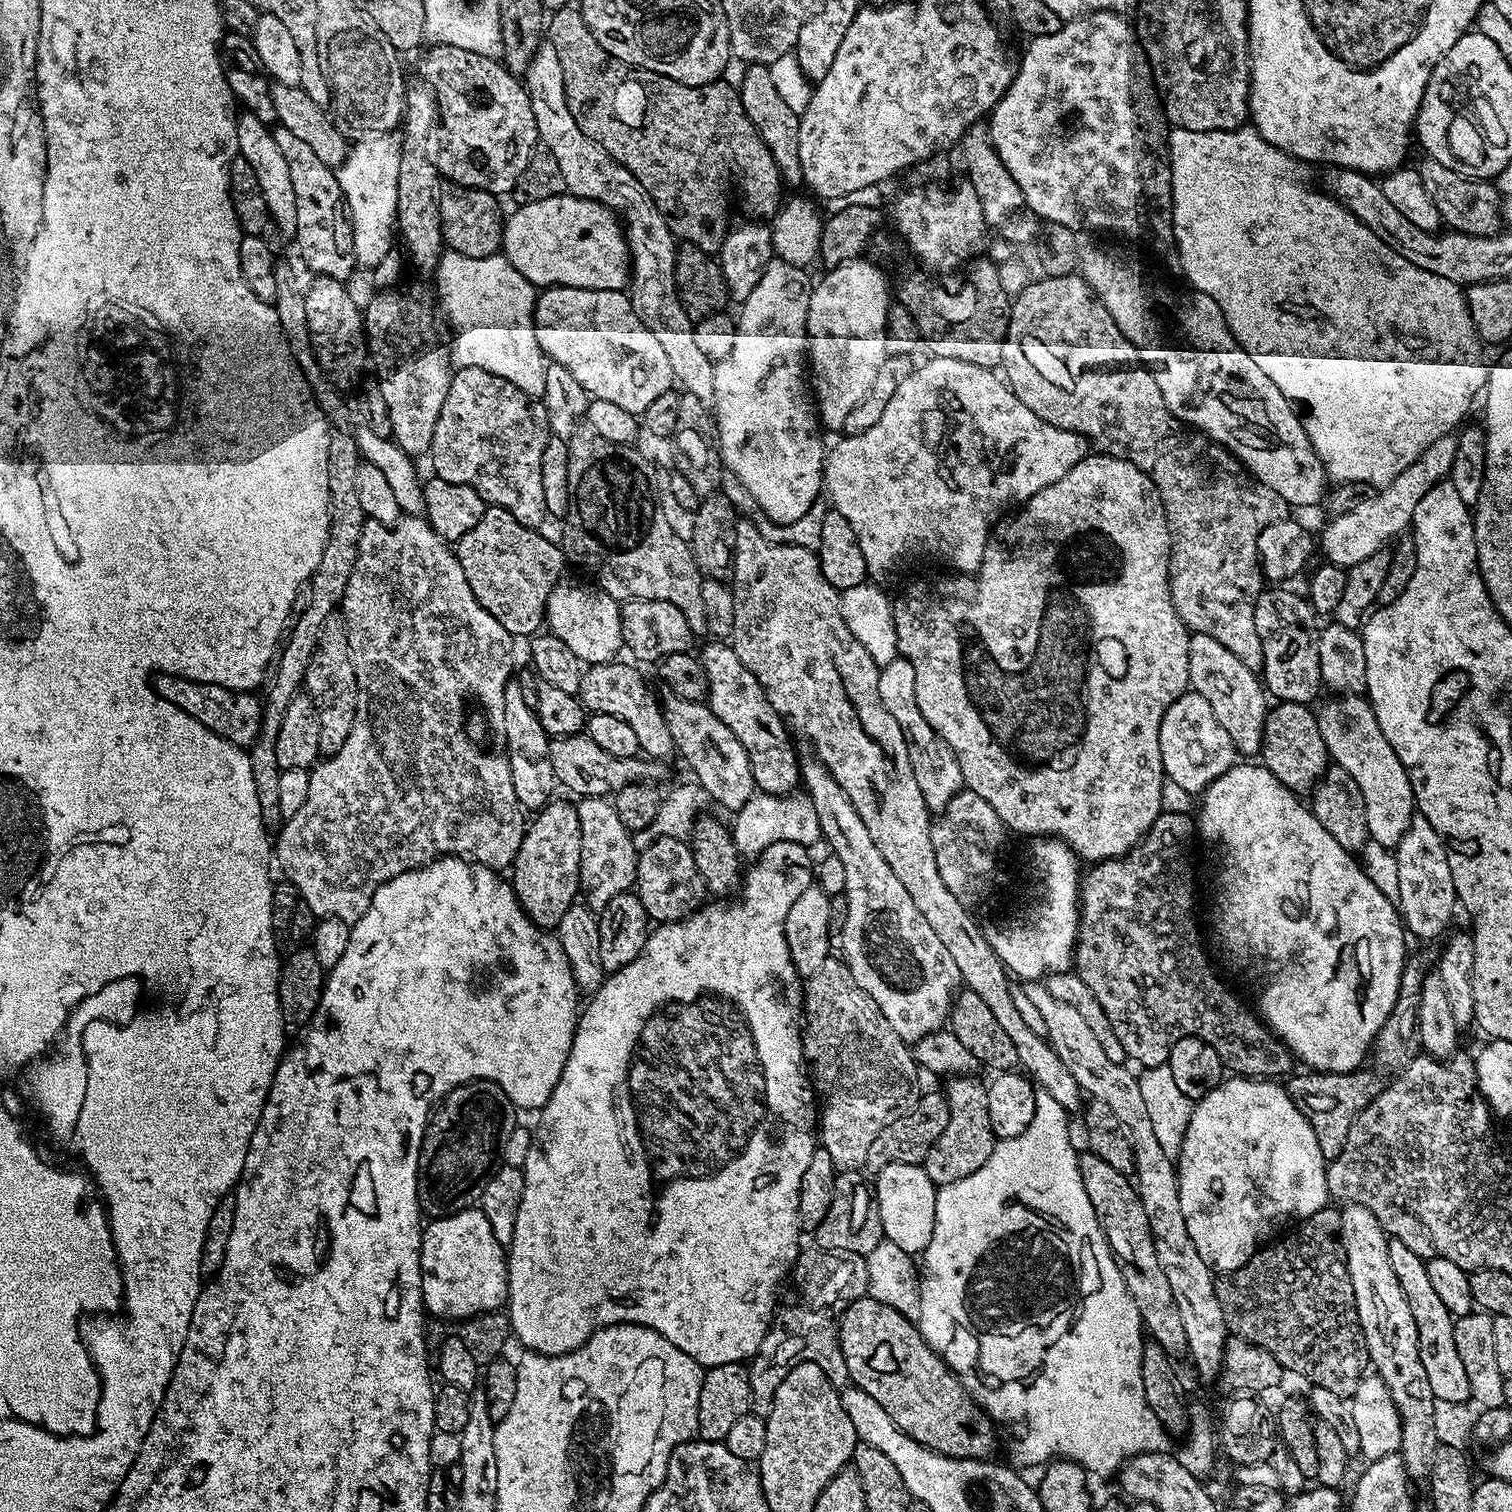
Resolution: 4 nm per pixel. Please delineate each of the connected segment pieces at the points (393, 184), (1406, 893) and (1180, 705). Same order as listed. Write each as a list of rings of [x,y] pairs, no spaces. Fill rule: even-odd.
[[[396,130],[357,139],[349,149],[348,156],[335,171],[339,188],[343,192],[343,203],[352,224],[352,237],[357,265],[368,270],[375,269],[382,258],[393,251],[396,238],[396,216],[398,200],[398,173],[401,166],[401,142],[403,135]]]
[[[1413,815],[1406,834],[1394,849],[1398,862],[1398,905],[1401,921],[1409,933],[1412,932],[1420,942],[1432,942],[1448,928],[1452,915],[1458,912],[1458,901],[1454,890],[1454,874],[1450,874],[1448,848],[1444,839],[1426,822],[1422,815]]]
[[[1191,690],[1170,702],[1160,727],[1160,749],[1165,777],[1171,783],[1173,780],[1182,791],[1195,794],[1203,793],[1205,788],[1209,788],[1213,781],[1230,770],[1238,760],[1234,742],[1230,734],[1222,730],[1218,718],[1214,718],[1210,702],[1206,702],[1201,692]]]

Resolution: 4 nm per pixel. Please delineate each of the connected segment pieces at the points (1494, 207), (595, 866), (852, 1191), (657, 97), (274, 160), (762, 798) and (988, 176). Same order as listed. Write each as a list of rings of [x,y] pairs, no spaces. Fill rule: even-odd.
[[[1424,158],[1418,168],[1418,174],[1422,178],[1422,186],[1426,186],[1428,200],[1438,206],[1438,214],[1441,221],[1453,232],[1465,232],[1471,236],[1494,236],[1502,228],[1502,195],[1495,183],[1484,178],[1473,178],[1450,166],[1442,166],[1442,162],[1431,158]]]
[[[581,797],[577,801],[579,826],[582,828],[582,862],[579,868],[581,893],[585,905],[599,914],[616,894],[635,885],[638,848],[613,803],[605,797]]]
[[[844,1170],[834,1182],[834,1202],[826,1210],[826,1218],[816,1227],[815,1243],[826,1250],[846,1250],[867,1257],[881,1240],[885,1239],[882,1218],[873,1185],[860,1170]]]
[[[576,6],[560,9],[553,18],[551,15],[546,24],[546,32],[548,42],[554,46],[555,53],[558,54],[558,60],[562,64],[563,86],[567,104],[570,106],[570,110],[575,112],[576,121],[580,123],[580,128],[591,140],[601,144],[618,163],[626,166],[626,170],[630,170],[630,174],[634,174],[634,178],[642,185],[658,211],[666,218],[666,226],[670,226],[672,235],[676,237],[677,241],[693,244],[696,247],[700,247],[702,251],[711,254],[719,253],[724,244],[724,237],[730,231],[730,223],[728,224],[728,195],[732,192],[732,180],[736,183],[736,188],[740,191],[740,196],[744,199],[745,206],[750,211],[757,212],[760,215],[757,217],[772,218],[780,211],[782,207],[780,171],[766,142],[756,133],[756,128],[750,122],[748,115],[744,113],[744,107],[740,101],[740,94],[735,83],[727,84],[727,79],[721,78],[711,80],[708,84],[702,84],[700,87],[695,88],[694,86],[686,86],[677,80],[671,80],[668,76],[660,76],[656,72],[650,72],[647,68],[633,68],[631,64],[624,64],[620,60],[612,58],[605,48],[600,46],[600,43],[594,38],[594,34],[588,31],[579,7]]]
[[[241,111],[236,118],[236,133],[238,134],[238,156],[254,170],[254,178],[258,178],[260,203],[263,211],[268,211],[270,219],[276,223],[276,228],[288,238],[295,237],[298,226],[298,198],[294,198],[294,185],[290,179],[290,170],[286,157],[280,153],[278,142],[274,142],[274,131],[269,125],[258,122],[254,114]]]
[[[753,794],[735,813],[736,821],[730,824],[733,842],[741,857],[755,858],[774,842],[782,842],[789,838],[799,837],[799,832],[819,841],[820,823],[818,814],[814,810],[812,801],[807,795],[785,794],[783,796],[769,796],[767,794]]]
[[[976,121],[970,125],[967,133],[964,133],[960,140],[962,156],[968,172],[967,179],[969,184],[974,186],[975,194],[978,195],[985,225],[1012,244],[1028,244],[1033,239],[1035,241],[1042,227],[1039,216],[1029,207],[1018,182],[1015,182],[1013,175],[1006,170],[1005,164],[993,146],[987,125],[983,121]],[[971,136],[974,136],[974,140]]]

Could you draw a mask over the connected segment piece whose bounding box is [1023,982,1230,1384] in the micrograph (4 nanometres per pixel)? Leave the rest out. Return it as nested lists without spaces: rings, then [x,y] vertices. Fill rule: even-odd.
[[[1028,982],[1023,985],[1023,989],[1026,998],[1030,998],[1034,1006],[1038,1006],[1038,1014],[1042,1014],[1042,1022],[1046,1022],[1043,1035],[1058,1058],[1062,1058],[1066,1070],[1074,1074],[1080,1089],[1091,1099],[1108,1104],[1113,1121],[1123,1129],[1132,1144],[1136,1192],[1140,1195],[1142,1210],[1146,1210],[1146,1218],[1150,1222],[1150,1234],[1154,1238],[1158,1262],[1166,1274],[1166,1282],[1170,1282],[1170,1290],[1174,1290],[1178,1314],[1182,1314],[1182,1326],[1186,1329],[1188,1343],[1187,1355],[1192,1356],[1199,1378],[1210,1384],[1223,1373],[1224,1347],[1229,1342],[1230,1333],[1215,1293],[1214,1272],[1202,1262],[1201,1255],[1194,1248],[1194,1242],[1190,1240],[1190,1233],[1182,1216],[1177,1165],[1173,1157],[1162,1151],[1162,1145],[1154,1134],[1137,1073],[1132,1073],[1128,1066],[1111,1060],[1106,1050],[1102,1050],[1102,1042],[1098,1042],[1094,1030],[1090,1030],[1086,1018],[1082,1018],[1082,1014],[1078,1014],[1078,1010],[1074,1010],[1070,1002],[1060,1002],[1050,992],[1047,983]]]

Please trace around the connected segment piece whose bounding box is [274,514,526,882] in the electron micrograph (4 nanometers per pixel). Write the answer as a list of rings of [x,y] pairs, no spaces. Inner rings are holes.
[[[401,515],[400,520],[392,527],[372,519],[364,521],[361,537],[358,539],[354,568],[350,571],[350,580],[338,608],[348,635],[350,658],[358,682],[354,726],[350,726],[350,738],[346,738],[342,750],[321,759],[309,771],[310,794],[306,794],[306,803],[302,805],[302,810],[298,810],[298,814],[283,821],[284,829],[281,830],[280,837],[275,837],[274,860],[275,863],[276,860],[280,863],[280,868],[284,871],[283,879],[288,882],[295,881],[296,868],[388,868],[392,864],[392,828],[396,827],[420,827],[420,864],[429,864],[437,856],[461,856],[466,862],[481,864],[493,870],[507,869],[516,857],[526,827],[526,812],[520,807],[514,794],[508,757],[475,748],[468,741],[468,736],[464,733],[464,724],[456,717],[456,712],[452,708],[459,706],[463,696],[472,695],[484,707],[490,723],[496,726],[503,725],[504,695],[506,686],[510,683],[511,676],[508,675],[512,672],[514,638],[504,629],[502,622],[498,622],[498,618],[490,615],[480,605],[478,598],[474,598],[474,590],[470,590],[470,582],[466,582],[466,574],[462,574],[462,566],[455,551],[428,525],[423,515]]]

